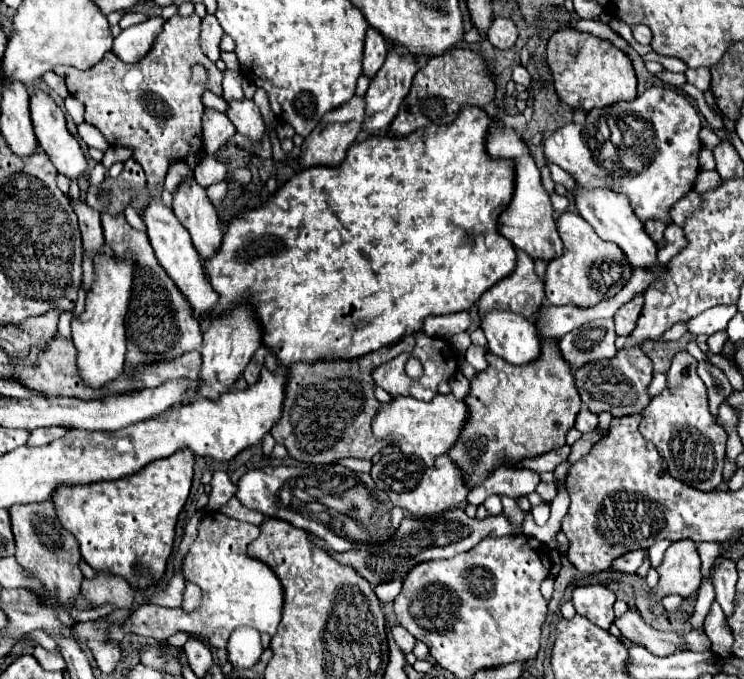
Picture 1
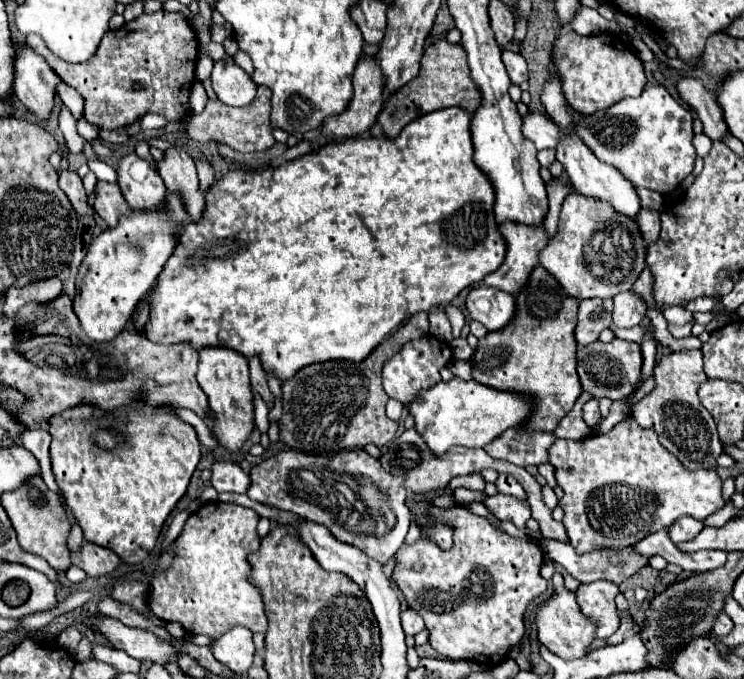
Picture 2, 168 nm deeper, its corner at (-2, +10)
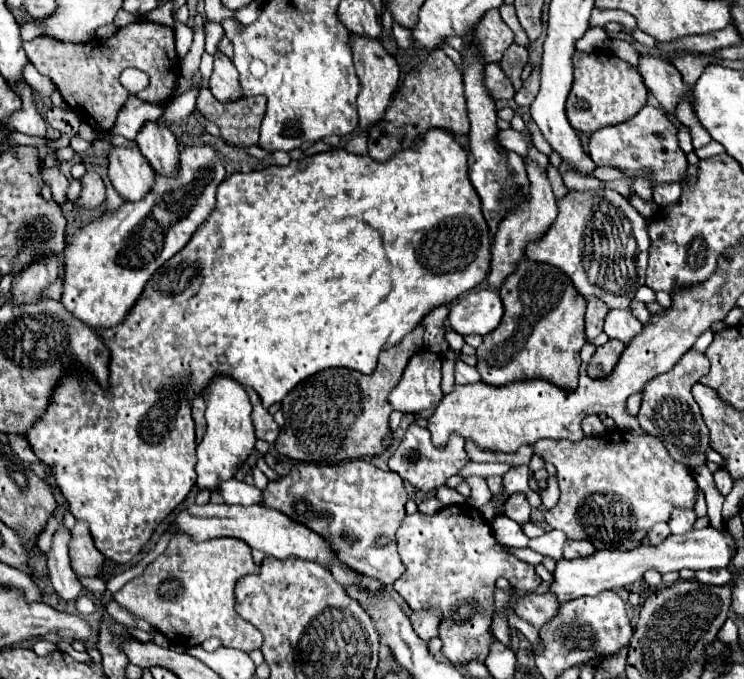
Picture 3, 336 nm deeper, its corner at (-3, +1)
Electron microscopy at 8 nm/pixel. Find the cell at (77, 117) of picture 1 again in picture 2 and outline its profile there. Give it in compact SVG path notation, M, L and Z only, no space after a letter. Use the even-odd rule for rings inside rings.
M61 83L57 87L57 95L61 97L63 105L73 113L75 119L81 119L83 117L83 97L77 93L77 89L73 89L67 83Z

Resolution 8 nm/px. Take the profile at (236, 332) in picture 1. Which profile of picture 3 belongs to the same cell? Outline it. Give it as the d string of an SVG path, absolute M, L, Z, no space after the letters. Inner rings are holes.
M218 376L212 380L208 392L206 392L206 434L202 438L202 442L198 444L196 452L198 452L198 464L196 464L196 488L198 490L218 490L220 482L230 480L238 466L252 454L254 450L254 430L252 430L252 420L250 420L250 400L246 390L238 384L232 382L232 378L228 376Z

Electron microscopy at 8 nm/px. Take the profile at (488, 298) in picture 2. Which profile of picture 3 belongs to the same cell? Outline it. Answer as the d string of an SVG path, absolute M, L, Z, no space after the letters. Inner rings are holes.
M472 290L464 294L454 306L450 306L448 322L450 328L462 336L468 334L488 334L502 320L504 308L496 292L492 290Z

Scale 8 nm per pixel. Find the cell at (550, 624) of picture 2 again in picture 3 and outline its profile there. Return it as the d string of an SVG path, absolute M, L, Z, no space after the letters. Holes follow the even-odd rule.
M522 594L518 596L514 610L520 618L540 628L544 626L544 622L548 622L548 618L552 618L552 614L556 614L558 606L560 604L556 602L556 598L552 598L552 594Z

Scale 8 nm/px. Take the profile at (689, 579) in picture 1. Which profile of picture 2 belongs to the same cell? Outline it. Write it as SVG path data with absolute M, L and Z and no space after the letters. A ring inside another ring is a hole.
M681 517L679 521L675 521L675 525L671 525L671 529L667 529L671 541L675 545L685 543L685 541L693 541L701 531L703 531L703 523L695 521L693 517Z

